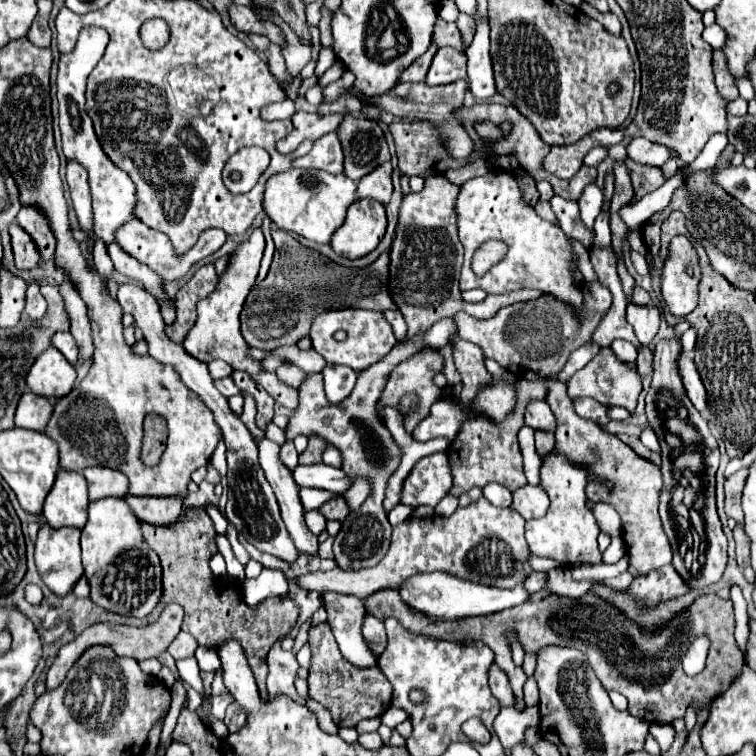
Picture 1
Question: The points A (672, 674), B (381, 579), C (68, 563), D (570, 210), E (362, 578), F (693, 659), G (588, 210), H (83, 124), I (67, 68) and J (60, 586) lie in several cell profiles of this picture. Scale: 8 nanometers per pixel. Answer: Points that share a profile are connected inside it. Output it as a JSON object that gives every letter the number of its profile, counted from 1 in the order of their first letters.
{"A":1,"B":2,"C":3,"D":4,"E":2,"F":5,"G":6,"H":7,"I":7,"J":3}

